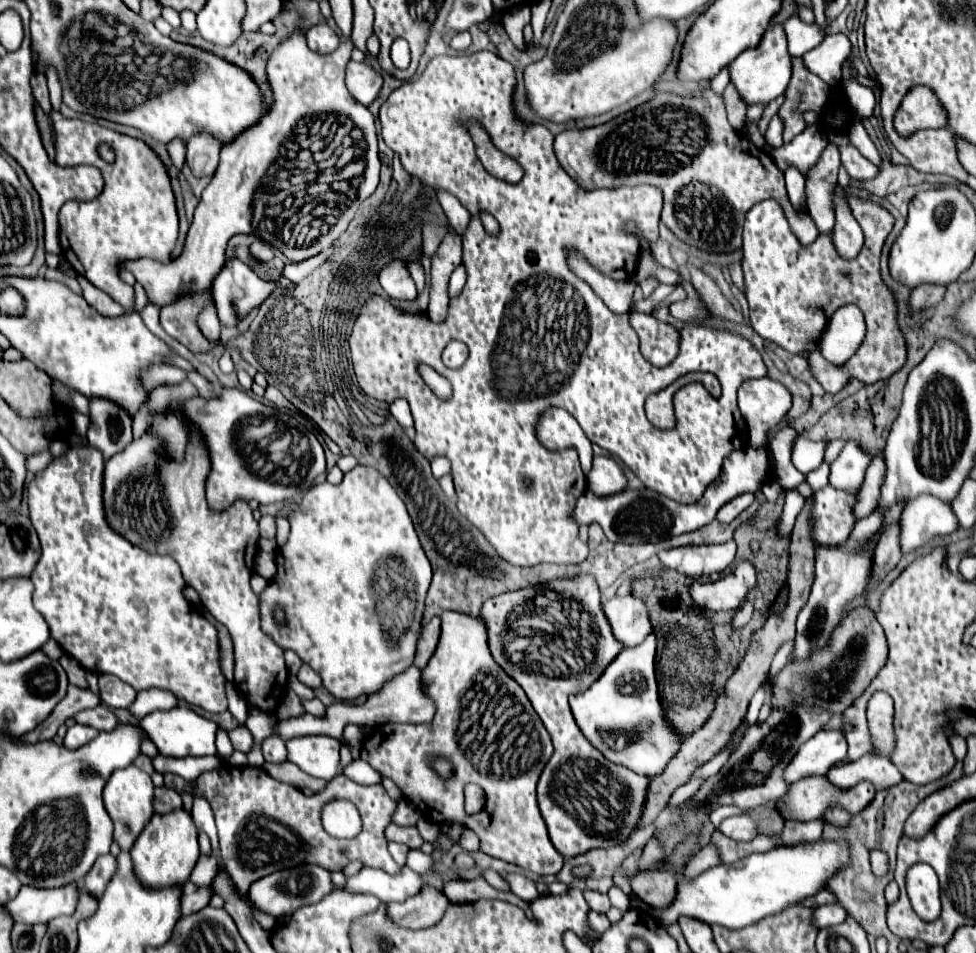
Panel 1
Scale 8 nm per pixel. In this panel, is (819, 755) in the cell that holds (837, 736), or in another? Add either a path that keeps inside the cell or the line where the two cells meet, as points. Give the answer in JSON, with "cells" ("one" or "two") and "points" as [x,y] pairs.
{"cells":"one","points":[[827,745]]}

